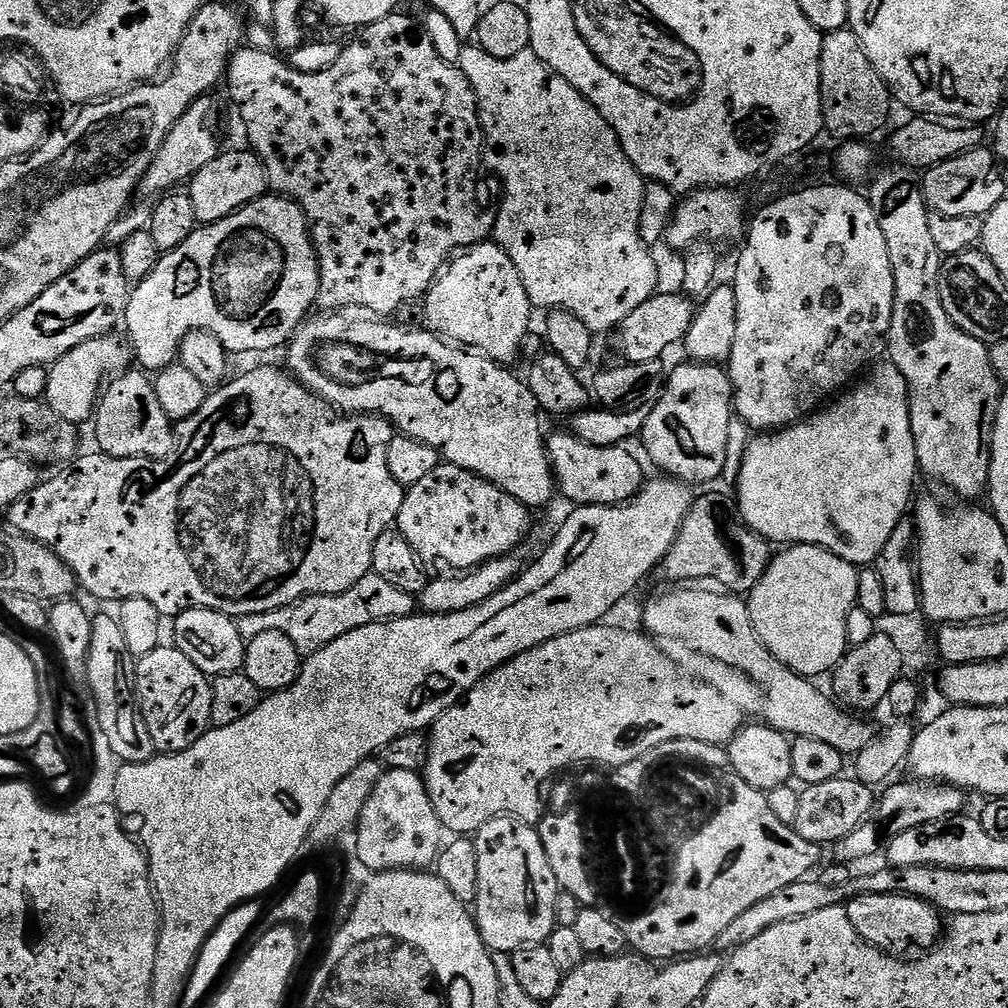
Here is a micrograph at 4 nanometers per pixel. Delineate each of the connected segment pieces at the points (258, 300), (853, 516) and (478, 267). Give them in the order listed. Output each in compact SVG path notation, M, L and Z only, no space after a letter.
M265 194L259 200L250 202L246 207L241 208L239 212L230 214L213 224L197 227L196 232L190 234L190 238L186 238L186 242L182 242L182 246L178 246L173 252L163 253L147 278L139 281L131 289L123 323L128 324L129 337L127 336L127 339L130 341L131 351L135 355L136 352L140 355L141 365L139 364L139 367L155 374L167 368L169 364L177 359L180 344L188 337L190 332L213 332L229 354L236 354L236 352L272 352L275 348L280 347L280 349L283 349L291 341L296 329L304 323L309 313L313 311L313 309L311 310L312 304L314 308L319 295L320 262L316 258L316 246L312 243L308 219L304 217L304 212L295 200L289 200L286 196Z
M877 363L855 387L845 391L839 399L832 403L821 407L819 411L801 420L799 424L790 424L787 428L772 430L767 434L757 435L760 436L757 440L750 441L748 449L744 452L744 457L740 460L740 477L736 480L736 492L734 491L734 496L738 501L738 511L741 520L773 545L791 546L794 544L813 544L814 546L825 548L834 554L838 554L838 558L842 558L851 564L872 566L875 565L882 550L885 549L886 542L889 541L891 534L897 529L898 524L909 515L910 505L913 503L912 487L916 484L916 476L918 477L916 443L914 442L912 423L910 422L910 410L912 407L908 404L906 378L902 378L902 374L892 363Z
M495 242L474 244L461 251L437 276L435 284L423 297L422 307L424 323L431 331L457 346L475 350L479 355L487 356L489 360L505 366L511 365L511 360L521 355L523 340L530 333L528 323L534 315L532 303L526 294L526 286L522 286L522 274L518 274L506 250L502 250Z

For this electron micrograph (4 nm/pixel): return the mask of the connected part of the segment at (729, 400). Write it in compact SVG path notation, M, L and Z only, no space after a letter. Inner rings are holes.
M683 362L676 369L669 371L666 383L659 393L656 405L651 405L642 433L644 448L648 456L661 468L661 473L684 481L689 486L708 484L716 480L724 472L728 464L728 439L732 436L732 420L734 421L734 397L732 380L727 371L718 364L702 364L699 362Z

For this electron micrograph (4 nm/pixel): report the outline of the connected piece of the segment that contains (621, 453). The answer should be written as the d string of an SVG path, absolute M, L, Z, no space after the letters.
M571 430L556 432L553 436L551 433L547 437L546 447L559 495L573 500L573 505L625 504L638 495L646 483L643 466L627 452L627 447L590 445Z

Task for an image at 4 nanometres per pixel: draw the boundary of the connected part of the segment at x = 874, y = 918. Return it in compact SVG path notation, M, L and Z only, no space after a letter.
M866 894L865 896L853 896L851 900L847 901L846 907L850 922L854 922L854 930L858 930L860 937L862 937L867 944L873 944L876 948L881 948L883 952L887 952L889 954L904 954L907 953L904 952L907 948L924 948L920 950L931 949L942 936L942 924L940 928L940 919L942 919L941 913L933 906L933 904L927 904L924 900L919 900L913 896L899 896L898 894Z

